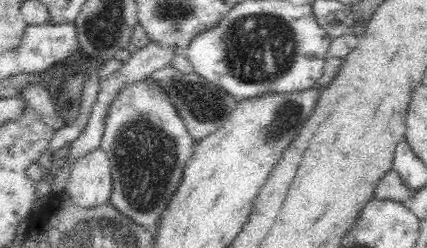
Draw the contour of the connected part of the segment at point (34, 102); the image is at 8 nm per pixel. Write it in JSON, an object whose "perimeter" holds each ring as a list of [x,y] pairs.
{"perimeter":[[[32,82],[21,91],[16,98],[23,98],[26,106],[33,108],[36,114],[54,131],[62,128],[66,124],[66,119],[58,115],[54,97],[42,85]]]}

